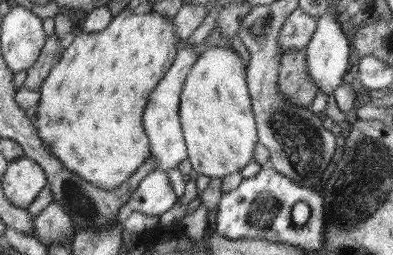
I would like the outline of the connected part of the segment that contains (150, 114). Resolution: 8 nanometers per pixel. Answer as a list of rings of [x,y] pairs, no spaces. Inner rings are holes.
[[[187,43],[182,50],[177,52],[174,63],[150,94],[148,105],[144,109],[142,122],[145,133],[149,136],[150,158],[156,160],[156,172],[168,174],[171,169],[178,168],[180,163],[188,158],[187,146],[179,119],[179,107],[184,82],[197,60],[192,46],[192,44]]]

